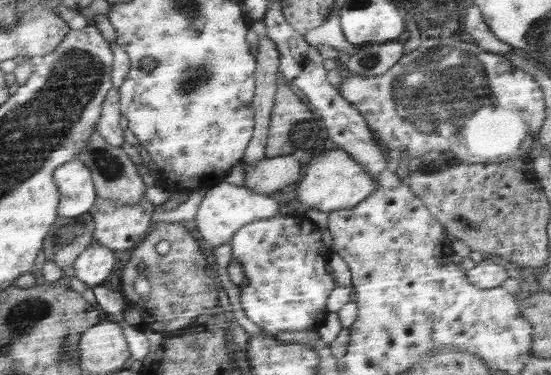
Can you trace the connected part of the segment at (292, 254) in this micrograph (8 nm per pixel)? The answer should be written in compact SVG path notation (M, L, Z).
M286 212L284 215L257 220L236 231L229 243L233 259L244 269L245 280L240 286L240 302L244 314L254 324L273 336L282 331L317 331L323 325L329 313L326 303L334 290L334 282L326 272L328 250L322 246L320 230L305 214Z

